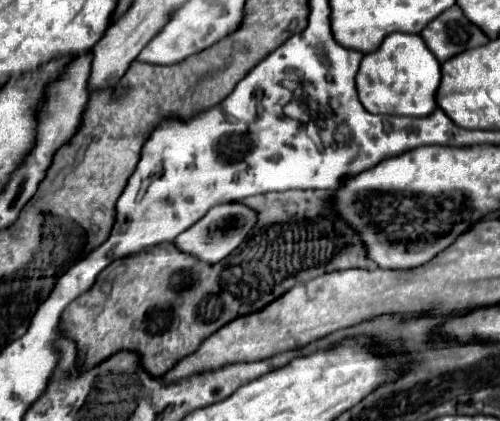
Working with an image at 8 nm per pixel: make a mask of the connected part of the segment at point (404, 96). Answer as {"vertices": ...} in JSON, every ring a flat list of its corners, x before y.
{"vertices":[[390,34,382,46,366,54,360,62,356,76,358,98,362,106,372,114,400,114,400,116,428,116,436,110,436,90,440,86,440,62,432,58,428,46,420,36,412,34]]}

